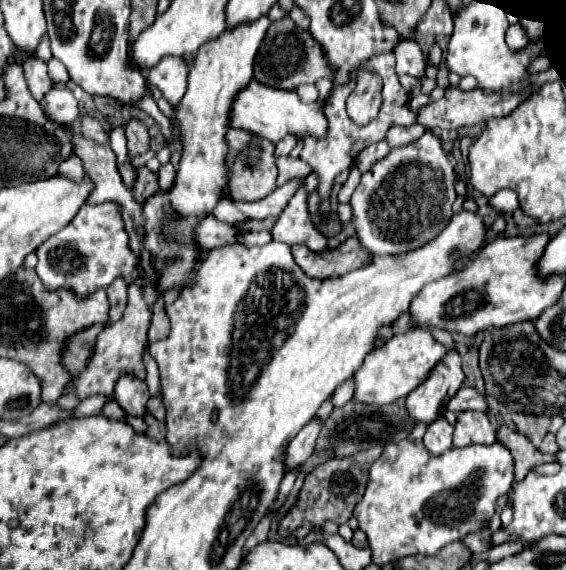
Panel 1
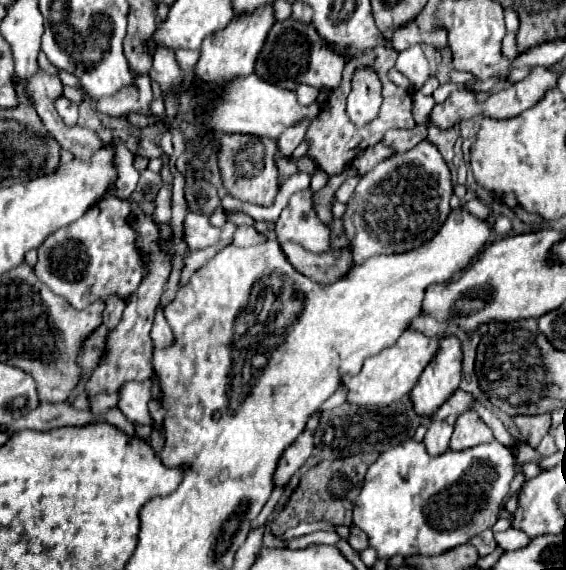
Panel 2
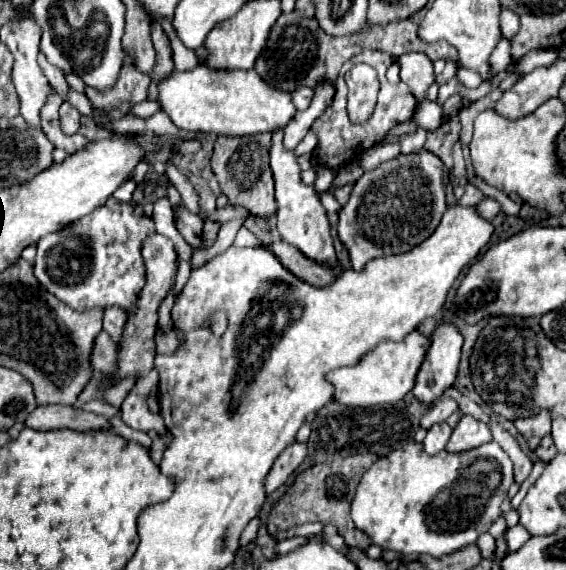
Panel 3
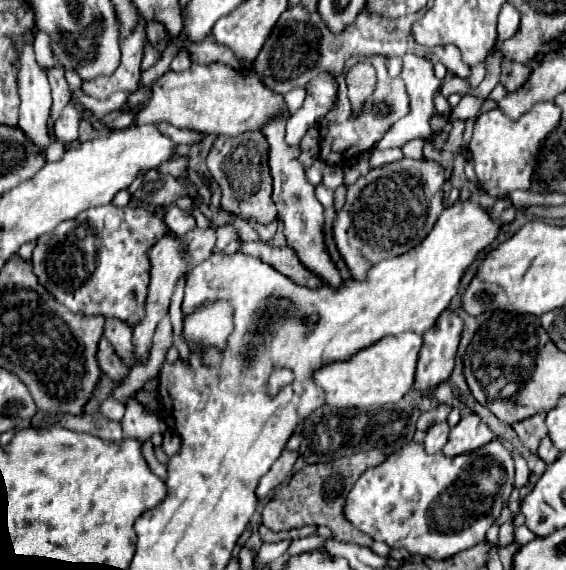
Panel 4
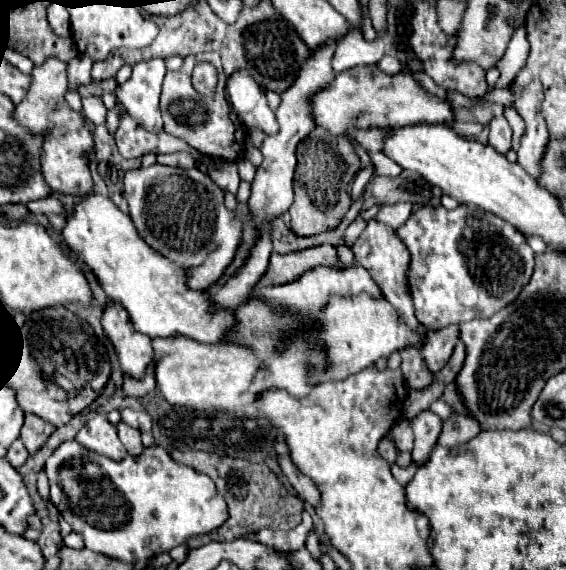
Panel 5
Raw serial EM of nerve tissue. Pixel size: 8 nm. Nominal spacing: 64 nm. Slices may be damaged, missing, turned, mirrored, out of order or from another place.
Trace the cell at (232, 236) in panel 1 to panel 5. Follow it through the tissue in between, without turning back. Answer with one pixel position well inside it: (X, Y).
(394, 216)

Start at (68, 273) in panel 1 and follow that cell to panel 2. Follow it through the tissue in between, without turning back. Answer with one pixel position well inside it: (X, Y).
(96, 258)

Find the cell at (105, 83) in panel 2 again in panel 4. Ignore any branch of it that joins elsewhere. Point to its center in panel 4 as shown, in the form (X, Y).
(73, 7)

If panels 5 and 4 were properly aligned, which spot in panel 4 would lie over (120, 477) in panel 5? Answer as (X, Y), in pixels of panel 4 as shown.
(445, 477)

